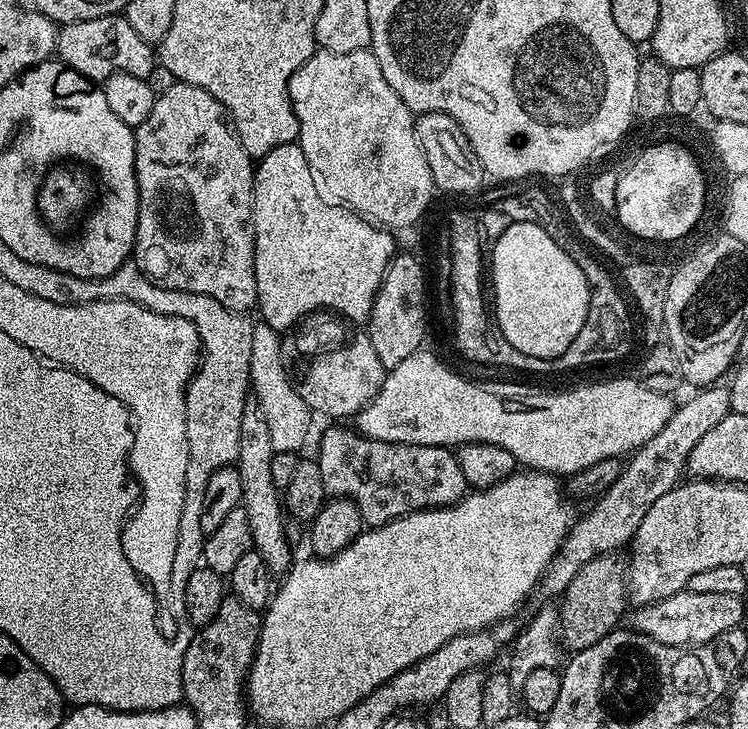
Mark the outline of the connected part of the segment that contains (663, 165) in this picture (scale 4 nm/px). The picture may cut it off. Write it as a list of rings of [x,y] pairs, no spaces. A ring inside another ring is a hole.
[[[669,142],[669,144],[652,144],[648,149],[644,148],[640,152],[642,158],[640,163],[636,164],[636,168],[627,165],[620,173],[620,181],[618,182],[617,204],[614,207],[616,213],[615,219],[618,221],[619,227],[622,228],[631,236],[635,236],[638,240],[649,242],[649,240],[680,240],[696,223],[700,220],[700,215],[705,215],[706,209],[704,206],[704,174],[700,169],[699,162],[695,159],[691,152],[684,147],[683,144]]]

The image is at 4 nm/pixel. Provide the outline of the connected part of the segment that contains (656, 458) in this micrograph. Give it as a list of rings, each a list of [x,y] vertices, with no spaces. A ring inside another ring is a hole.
[[[708,386],[697,396],[692,396],[684,405],[677,407],[672,413],[670,422],[650,438],[641,448],[631,453],[630,459],[620,469],[620,477],[608,487],[595,501],[596,505],[586,516],[581,515],[572,525],[568,536],[562,542],[560,551],[552,559],[552,567],[544,574],[542,592],[553,598],[559,597],[570,586],[574,574],[599,556],[615,553],[616,548],[631,545],[632,537],[636,535],[638,526],[642,526],[642,518],[646,518],[646,510],[662,498],[671,488],[681,483],[688,467],[688,455],[698,446],[698,442],[730,411],[730,398],[727,387]]]

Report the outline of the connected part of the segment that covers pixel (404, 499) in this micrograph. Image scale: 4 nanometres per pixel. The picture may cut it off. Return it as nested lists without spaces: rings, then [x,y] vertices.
[[[328,428],[320,440],[322,486],[329,497],[353,500],[365,525],[388,524],[427,508],[448,508],[469,491],[452,448],[382,442],[348,428]]]

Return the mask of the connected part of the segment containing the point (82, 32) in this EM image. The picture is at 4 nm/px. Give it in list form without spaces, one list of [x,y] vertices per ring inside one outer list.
[[[120,14],[63,25],[56,34],[55,55],[93,82],[102,82],[110,74],[119,72],[148,77],[158,63],[153,45],[138,38],[138,34],[134,34],[134,26],[130,26],[130,22]]]

